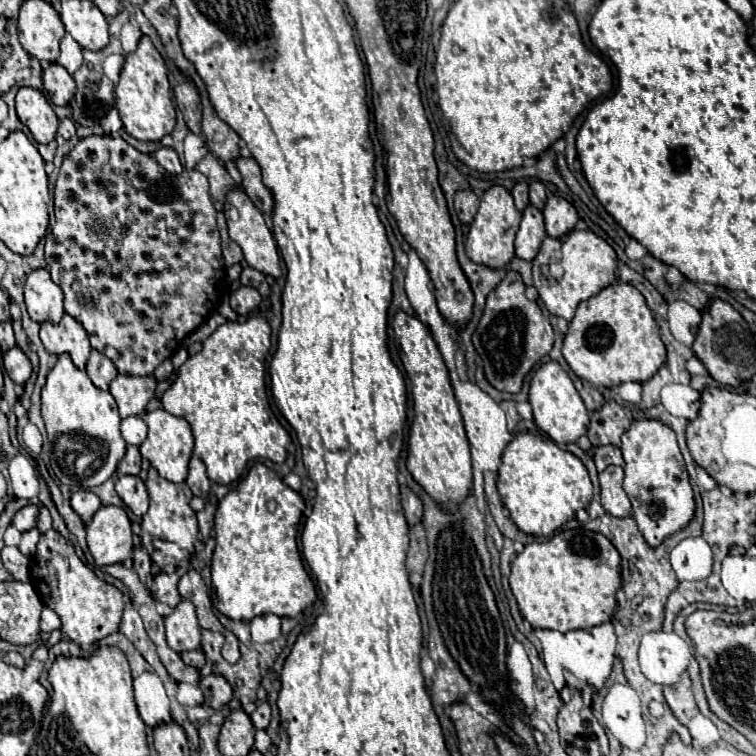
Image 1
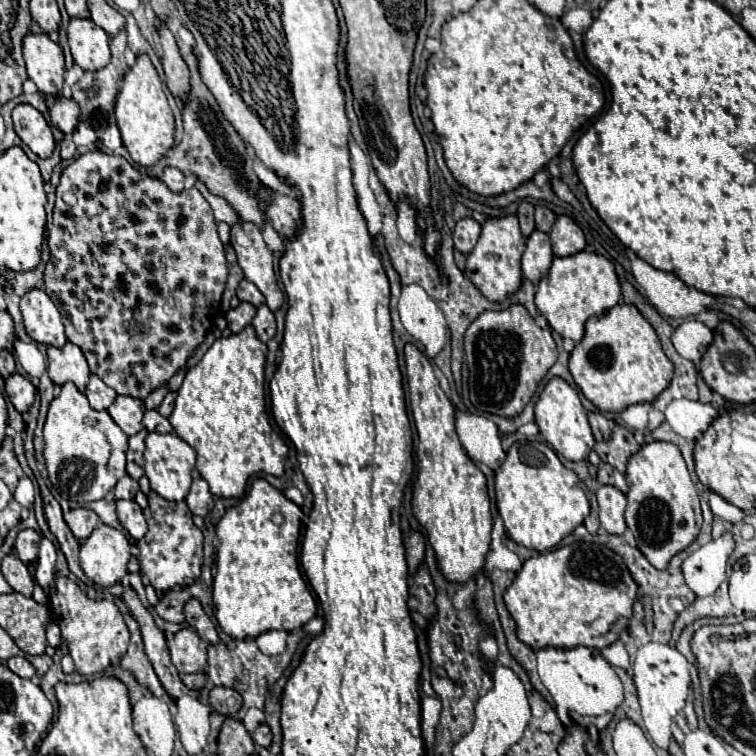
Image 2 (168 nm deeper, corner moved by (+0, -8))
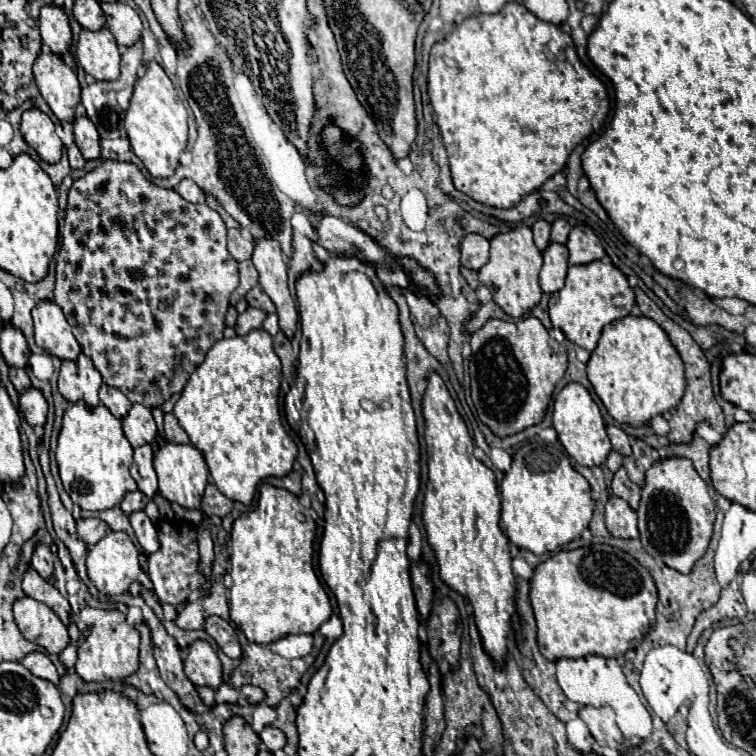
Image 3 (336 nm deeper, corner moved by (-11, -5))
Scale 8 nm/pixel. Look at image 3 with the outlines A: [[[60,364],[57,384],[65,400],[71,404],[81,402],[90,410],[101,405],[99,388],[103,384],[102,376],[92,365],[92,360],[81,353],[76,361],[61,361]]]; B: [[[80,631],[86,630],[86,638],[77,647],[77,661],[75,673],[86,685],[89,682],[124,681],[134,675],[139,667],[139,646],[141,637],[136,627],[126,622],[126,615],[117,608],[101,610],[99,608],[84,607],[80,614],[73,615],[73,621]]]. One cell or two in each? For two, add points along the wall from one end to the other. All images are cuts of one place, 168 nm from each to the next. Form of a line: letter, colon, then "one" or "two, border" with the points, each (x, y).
A: one
B: one

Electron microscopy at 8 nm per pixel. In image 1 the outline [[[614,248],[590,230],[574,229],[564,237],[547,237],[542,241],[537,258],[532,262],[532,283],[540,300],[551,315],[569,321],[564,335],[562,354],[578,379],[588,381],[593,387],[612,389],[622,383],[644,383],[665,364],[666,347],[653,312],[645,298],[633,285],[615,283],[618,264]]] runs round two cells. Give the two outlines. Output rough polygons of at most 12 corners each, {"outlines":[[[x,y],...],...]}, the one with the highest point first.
{"outlines":[[[590,230],[547,237],[532,283],[551,315],[618,279],[613,249]],[[633,285],[579,303],[562,354],[612,389],[665,364],[653,312]]]}

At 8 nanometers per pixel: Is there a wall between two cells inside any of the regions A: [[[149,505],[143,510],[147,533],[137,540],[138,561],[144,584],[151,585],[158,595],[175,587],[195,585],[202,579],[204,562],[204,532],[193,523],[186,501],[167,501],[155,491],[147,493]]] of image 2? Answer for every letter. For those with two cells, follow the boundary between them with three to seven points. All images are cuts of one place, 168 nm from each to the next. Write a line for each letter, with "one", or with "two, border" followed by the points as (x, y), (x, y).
A: one

